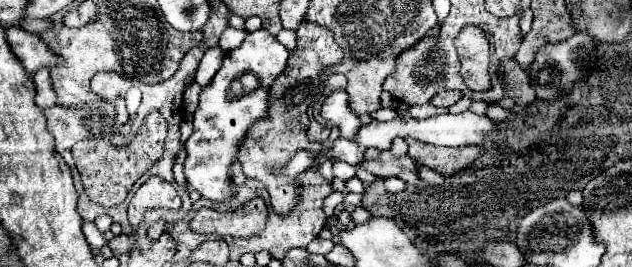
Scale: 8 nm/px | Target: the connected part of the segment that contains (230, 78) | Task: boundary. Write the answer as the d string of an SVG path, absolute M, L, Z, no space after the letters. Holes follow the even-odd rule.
M264 28L258 32L250 32L240 48L226 52L220 70L212 78L208 86L200 92L200 104L194 112L194 132L186 140L186 164L184 174L188 184L206 200L212 202L228 202L234 196L230 168L238 160L238 152L242 142L246 140L248 130L258 120L266 118L268 106L268 90L278 74L286 68L290 52ZM244 74L254 74L260 82L260 88L240 94L240 78Z

